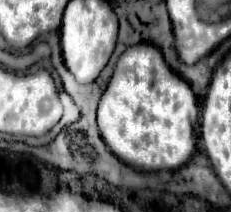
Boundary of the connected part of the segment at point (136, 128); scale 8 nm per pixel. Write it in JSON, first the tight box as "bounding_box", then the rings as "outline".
{"bounding_box":[97,42,199,170],"outline":[[[149,42],[127,48],[101,96],[97,124],[109,150],[135,170],[175,170],[189,162],[195,150],[193,120],[199,108],[191,86],[167,66],[161,50]]]}

